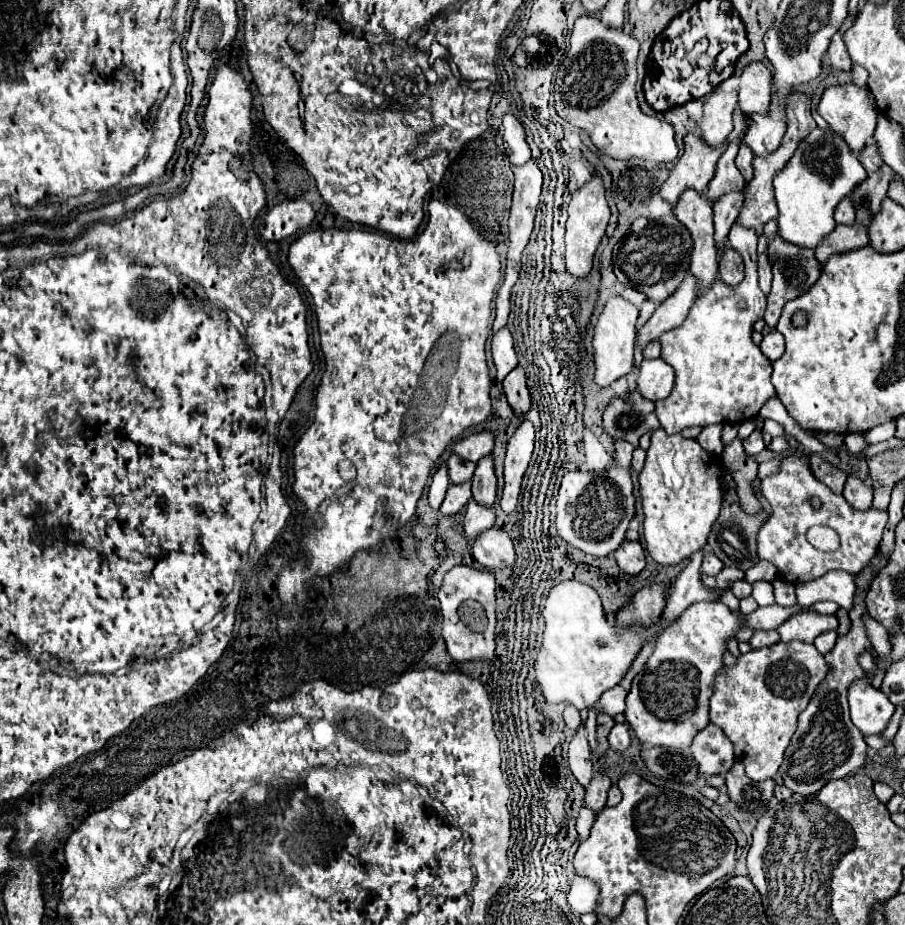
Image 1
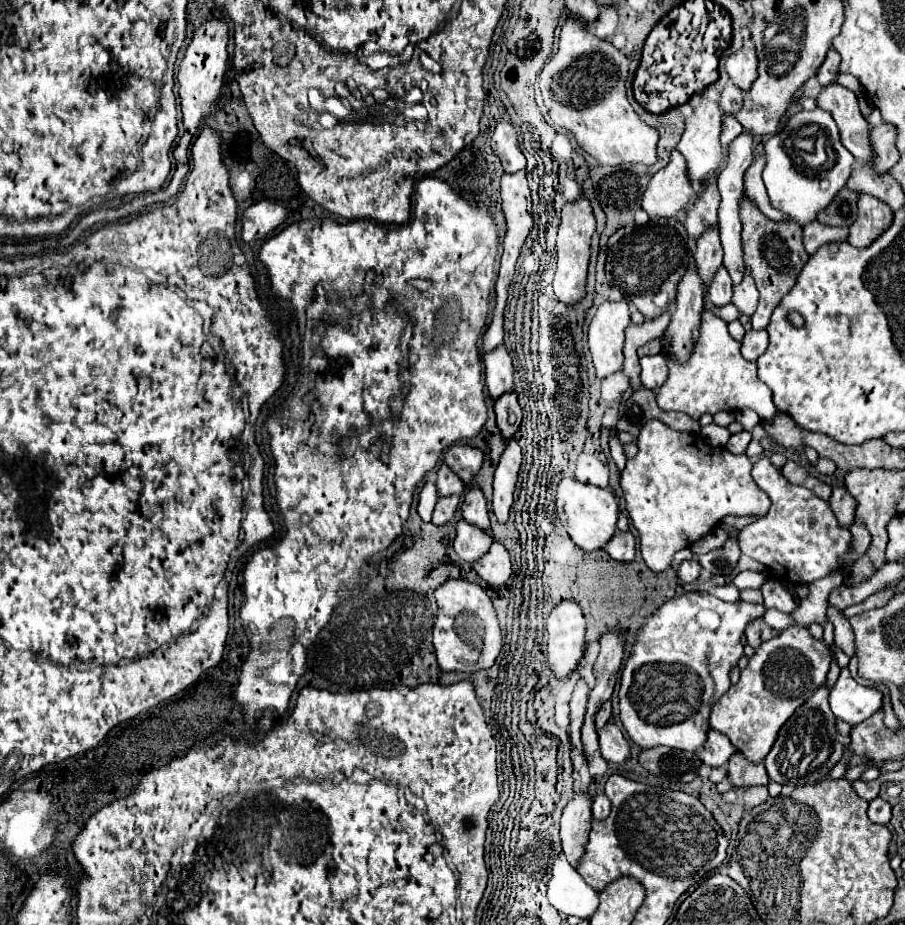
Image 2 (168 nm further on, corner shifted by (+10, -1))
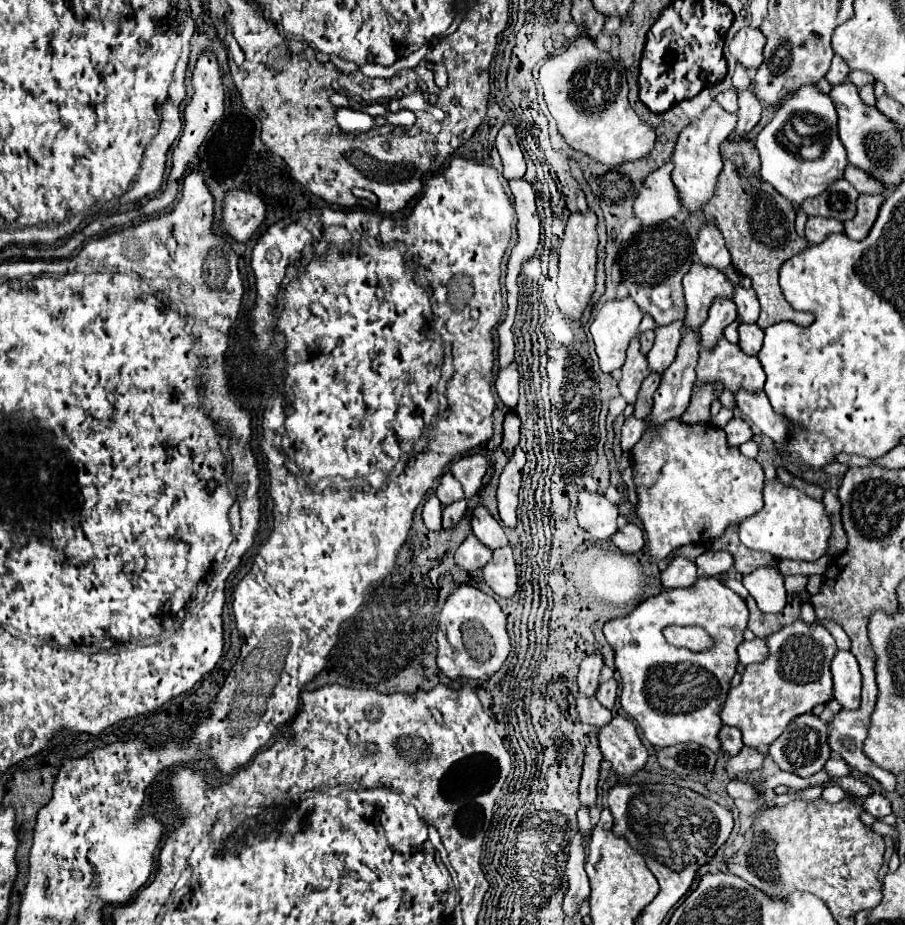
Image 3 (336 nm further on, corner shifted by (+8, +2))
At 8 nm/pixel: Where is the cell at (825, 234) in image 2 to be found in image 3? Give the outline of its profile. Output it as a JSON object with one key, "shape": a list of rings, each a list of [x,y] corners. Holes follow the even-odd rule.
{"shape":[[[809,217],[805,223],[805,237],[809,243],[821,243],[831,233],[841,233],[843,223],[827,217]]]}

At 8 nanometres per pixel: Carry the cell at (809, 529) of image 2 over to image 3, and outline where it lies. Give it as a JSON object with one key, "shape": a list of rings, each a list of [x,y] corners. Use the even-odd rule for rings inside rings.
{"shape":[[[779,479],[765,483],[765,505],[759,513],[739,523],[739,539],[745,547],[771,553],[775,559],[801,559],[817,561],[827,551],[831,537],[831,521],[825,515],[825,505],[807,497],[795,487],[783,485]]]}

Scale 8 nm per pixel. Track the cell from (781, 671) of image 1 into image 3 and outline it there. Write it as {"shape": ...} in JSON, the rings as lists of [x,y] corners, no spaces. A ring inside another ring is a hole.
{"shape":[[[797,619],[769,635],[767,645],[771,651],[769,657],[763,663],[747,665],[739,687],[729,691],[721,711],[723,723],[737,727],[743,733],[743,743],[751,747],[771,745],[795,717],[833,697],[829,665],[837,653],[837,645],[827,627],[821,623],[809,625],[803,619]]]}

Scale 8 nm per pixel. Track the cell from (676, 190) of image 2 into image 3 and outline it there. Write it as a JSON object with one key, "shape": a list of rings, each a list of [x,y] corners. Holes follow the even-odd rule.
{"shape":[[[671,163],[649,173],[633,201],[633,213],[643,227],[675,217],[683,207],[671,181]]]}

